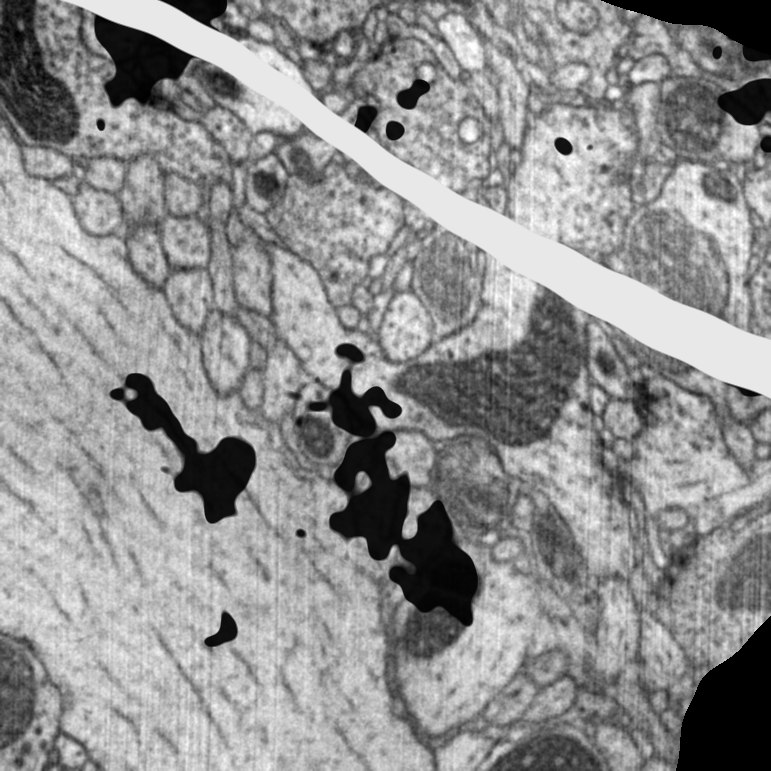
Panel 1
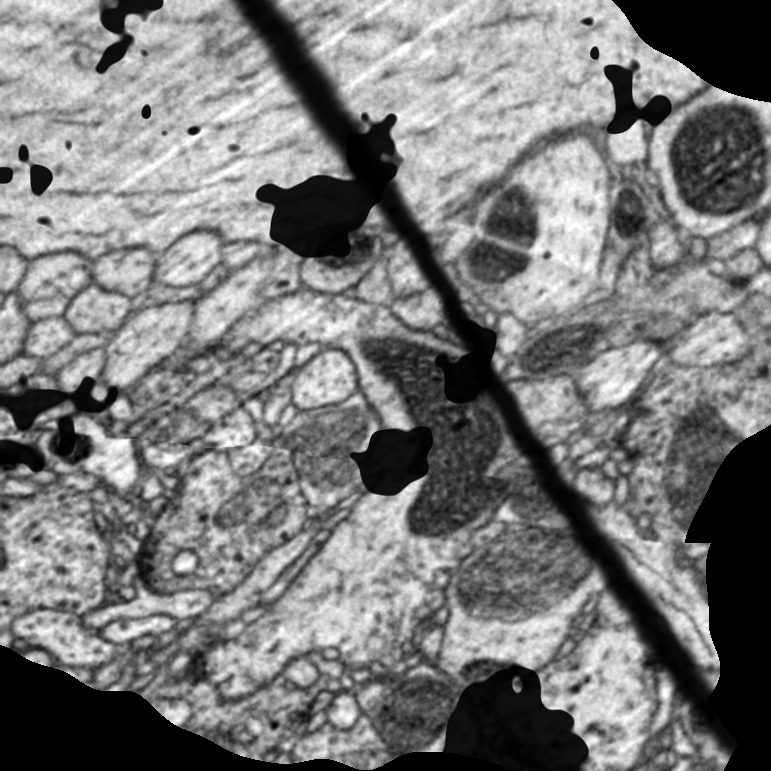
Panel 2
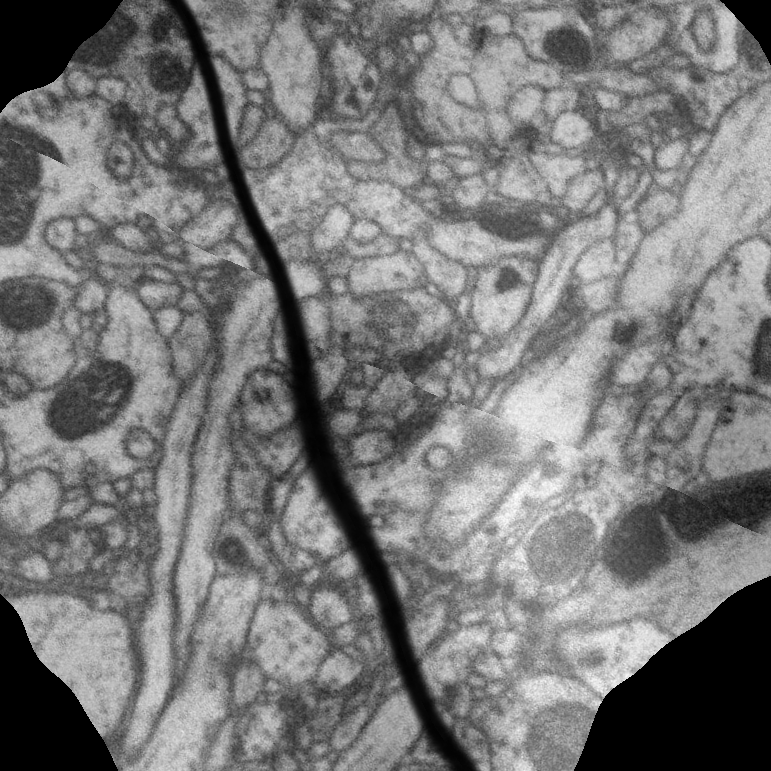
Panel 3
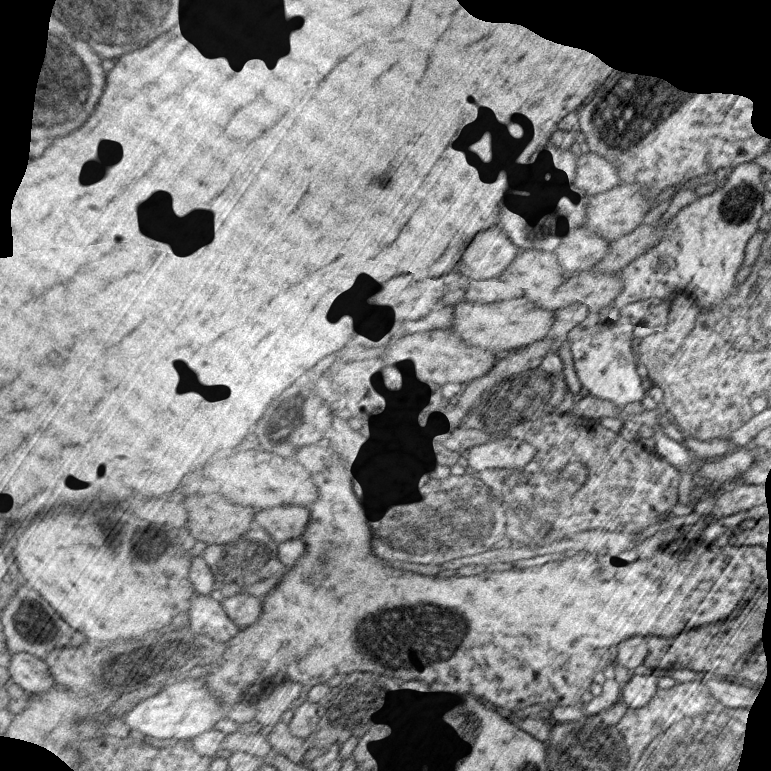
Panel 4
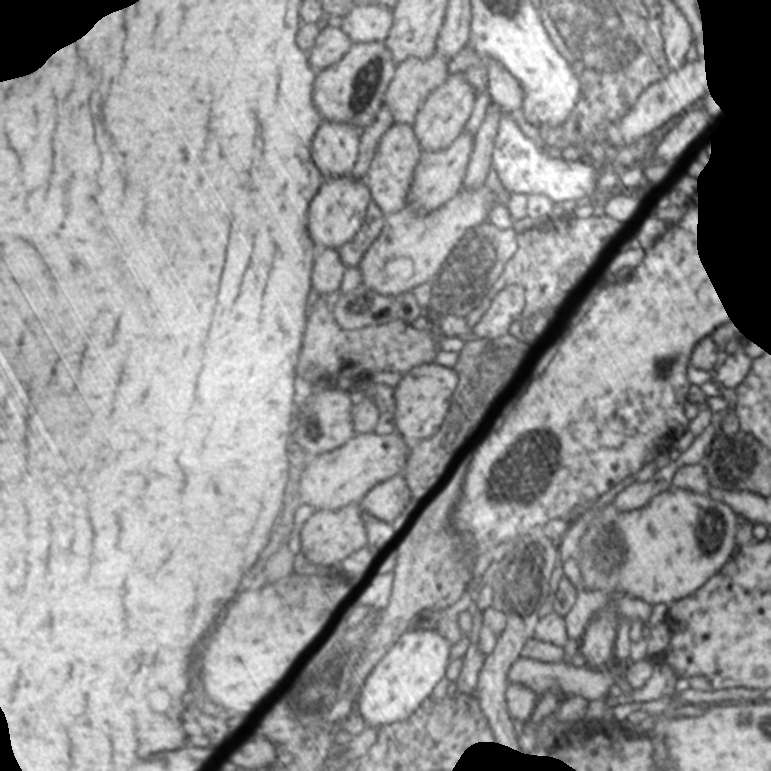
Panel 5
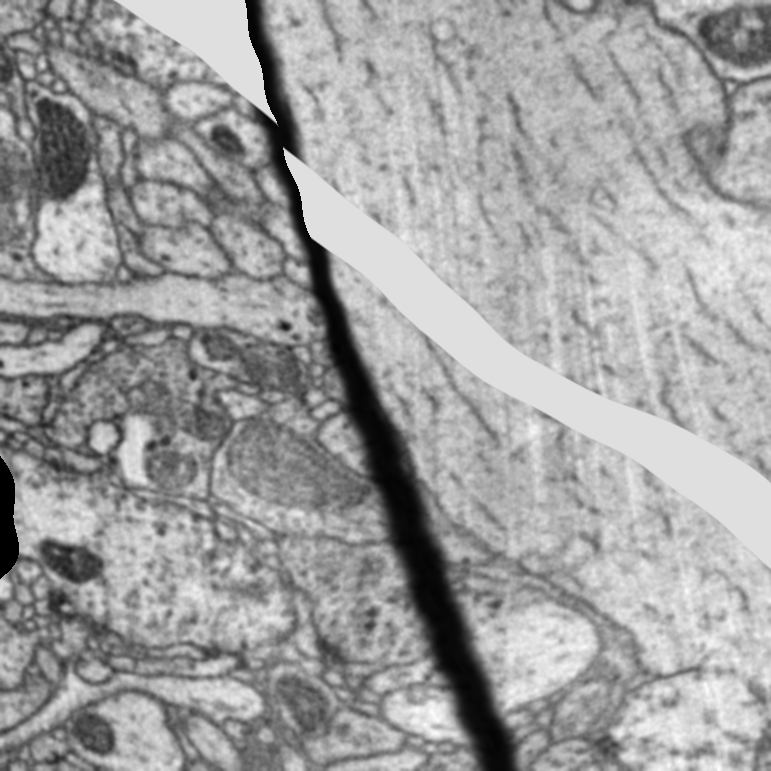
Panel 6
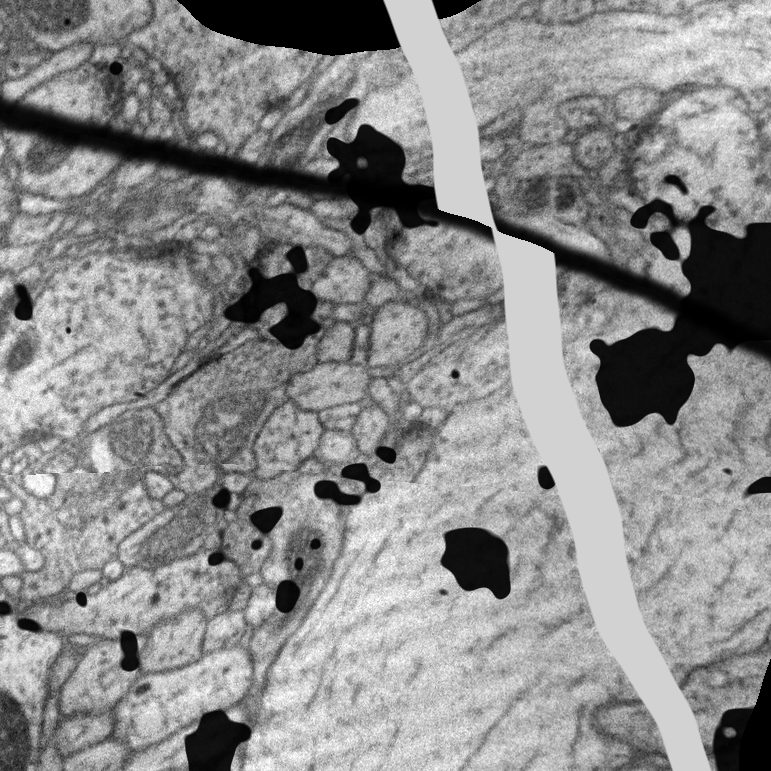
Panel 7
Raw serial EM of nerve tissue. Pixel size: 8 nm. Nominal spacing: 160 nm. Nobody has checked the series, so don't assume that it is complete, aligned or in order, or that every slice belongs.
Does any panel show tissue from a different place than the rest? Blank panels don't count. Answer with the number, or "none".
3

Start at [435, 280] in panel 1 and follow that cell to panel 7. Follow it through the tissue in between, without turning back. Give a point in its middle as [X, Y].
[211, 419]

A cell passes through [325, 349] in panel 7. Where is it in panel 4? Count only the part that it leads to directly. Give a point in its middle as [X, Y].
[283, 524]

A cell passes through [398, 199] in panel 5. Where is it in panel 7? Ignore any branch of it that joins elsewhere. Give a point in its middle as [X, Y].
[170, 643]

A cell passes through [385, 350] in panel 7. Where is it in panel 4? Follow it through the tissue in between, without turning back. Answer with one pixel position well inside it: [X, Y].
[213, 520]

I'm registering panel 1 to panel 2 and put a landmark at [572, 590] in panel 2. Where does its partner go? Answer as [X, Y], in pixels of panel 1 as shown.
[727, 281]

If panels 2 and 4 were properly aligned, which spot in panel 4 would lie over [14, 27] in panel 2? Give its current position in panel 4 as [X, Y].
[345, 24]

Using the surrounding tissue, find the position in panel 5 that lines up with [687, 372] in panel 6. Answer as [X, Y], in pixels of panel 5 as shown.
[54, 482]

